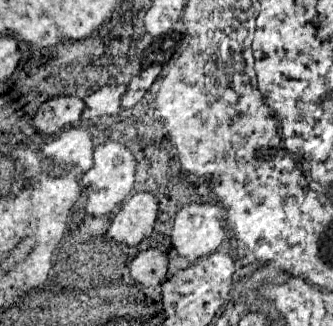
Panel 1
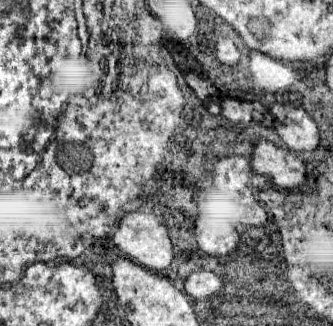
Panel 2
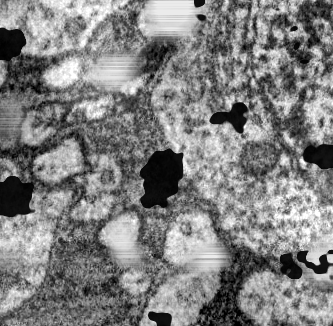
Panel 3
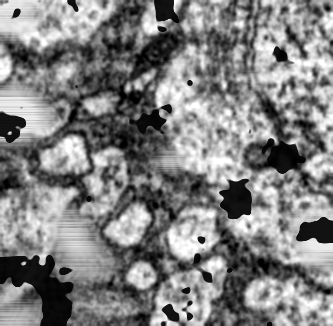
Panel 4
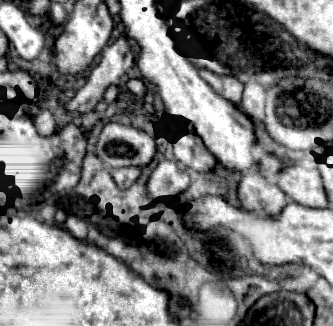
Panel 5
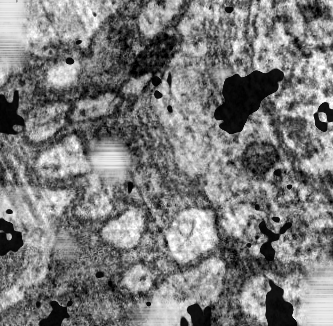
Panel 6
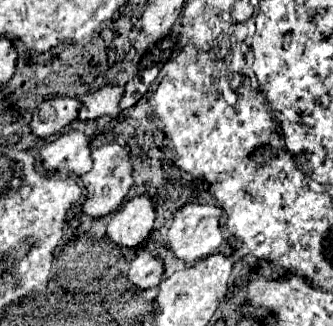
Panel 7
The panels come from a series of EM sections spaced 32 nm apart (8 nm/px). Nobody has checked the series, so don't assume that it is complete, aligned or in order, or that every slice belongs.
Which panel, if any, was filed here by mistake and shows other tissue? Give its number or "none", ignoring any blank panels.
5

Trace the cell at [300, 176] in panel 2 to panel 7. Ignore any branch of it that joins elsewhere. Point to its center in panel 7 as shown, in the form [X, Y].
[71, 154]

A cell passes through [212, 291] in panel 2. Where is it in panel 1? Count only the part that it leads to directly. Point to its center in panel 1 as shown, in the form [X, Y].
[151, 268]

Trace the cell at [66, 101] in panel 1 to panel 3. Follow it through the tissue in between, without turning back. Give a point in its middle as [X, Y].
[40, 125]

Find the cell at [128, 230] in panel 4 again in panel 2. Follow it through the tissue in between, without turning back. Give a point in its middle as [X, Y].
[215, 237]

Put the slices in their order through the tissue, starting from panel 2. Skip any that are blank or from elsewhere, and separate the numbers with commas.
2, 3, 6, 4, 7, 1

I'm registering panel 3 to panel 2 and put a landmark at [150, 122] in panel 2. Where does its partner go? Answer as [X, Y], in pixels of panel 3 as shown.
[182, 122]

